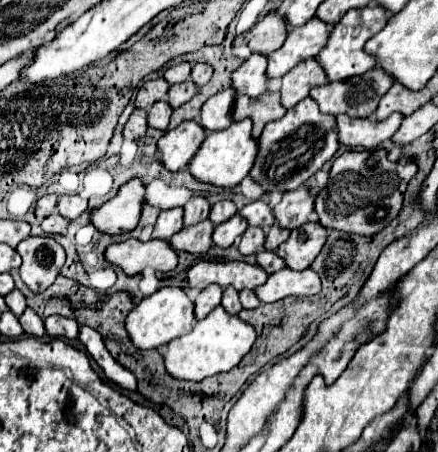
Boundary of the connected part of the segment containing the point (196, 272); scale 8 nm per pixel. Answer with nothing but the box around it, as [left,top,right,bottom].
[187,261,267,291]

